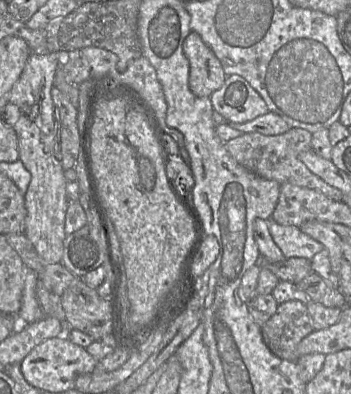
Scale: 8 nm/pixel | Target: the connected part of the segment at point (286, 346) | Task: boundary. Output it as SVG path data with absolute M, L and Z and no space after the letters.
M291 300L278 305L275 314L261 326L262 339L277 357L297 361L297 347L313 331L305 303Z

